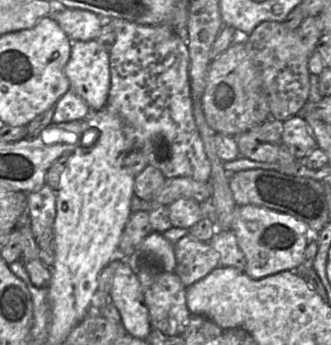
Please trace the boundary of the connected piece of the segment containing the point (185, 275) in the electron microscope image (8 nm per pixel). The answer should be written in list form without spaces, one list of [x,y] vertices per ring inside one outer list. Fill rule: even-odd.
[[[188,232],[175,245],[175,274],[187,288],[219,267],[219,255],[209,242],[201,242]]]

